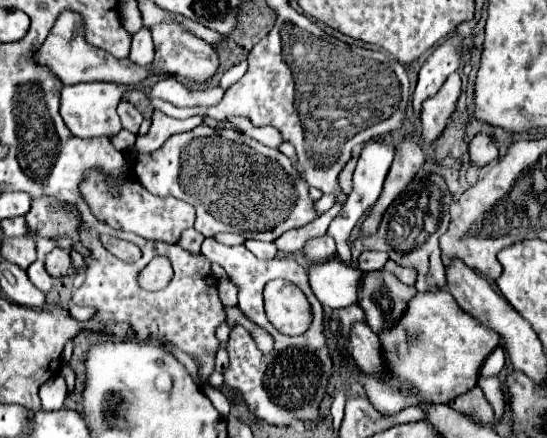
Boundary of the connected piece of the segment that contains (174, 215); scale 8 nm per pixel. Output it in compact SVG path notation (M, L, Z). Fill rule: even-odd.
M124 151L124 161L126 161L126 169L118 179L112 179L110 175L106 175L100 169L90 169L84 173L80 191L82 191L84 201L90 207L92 215L98 221L110 225L112 229L132 231L146 239L156 239L156 241L164 241L164 243L178 243L180 233L194 225L194 207L190 207L188 203L182 203L180 199L156 197L156 195L148 193L146 187L136 179L136 175L132 171L134 157L130 151ZM114 185L120 189L120 195L112 193Z

